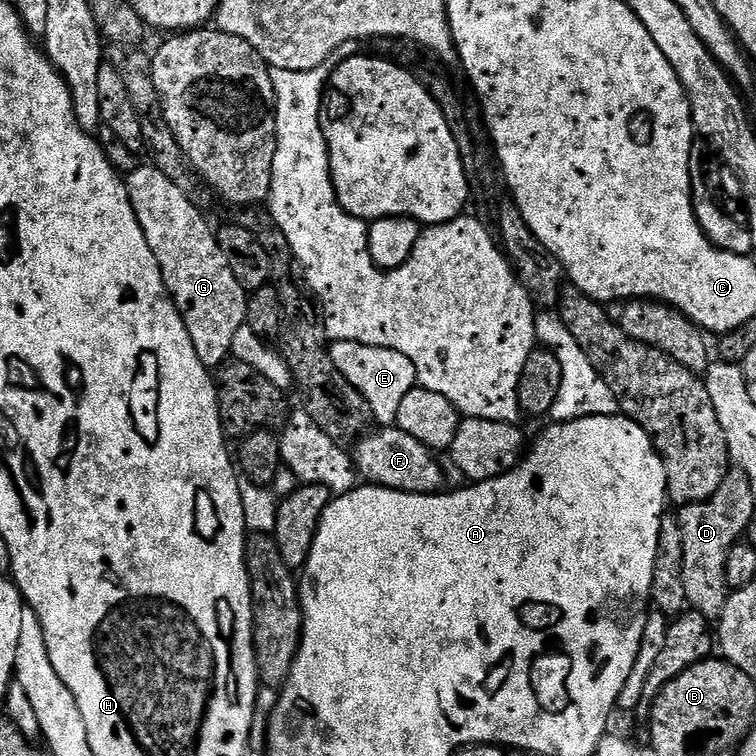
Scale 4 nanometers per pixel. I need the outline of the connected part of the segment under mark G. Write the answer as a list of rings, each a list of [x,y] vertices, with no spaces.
[[[141,166],[133,172],[127,173],[126,187],[130,206],[142,226],[142,234],[154,254],[154,258],[160,267],[160,273],[164,279],[164,285],[168,288],[168,295],[176,304],[180,312],[182,322],[190,334],[190,342],[194,342],[194,350],[205,368],[215,370],[229,359],[232,351],[232,339],[234,334],[245,327],[248,319],[249,293],[234,278],[234,270],[230,270],[230,262],[226,262],[226,254],[216,241],[214,228],[204,221],[204,216],[195,208],[193,197],[190,197],[178,187],[162,170],[154,166]]]

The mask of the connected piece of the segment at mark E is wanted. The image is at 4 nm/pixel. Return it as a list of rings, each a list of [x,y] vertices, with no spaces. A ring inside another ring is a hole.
[[[337,340],[328,349],[334,366],[362,394],[362,398],[368,404],[368,411],[377,425],[395,425],[398,418],[398,406],[402,406],[402,398],[410,394],[412,388],[417,387],[416,368],[398,350],[386,350],[378,346],[366,346],[362,342],[346,342]]]

